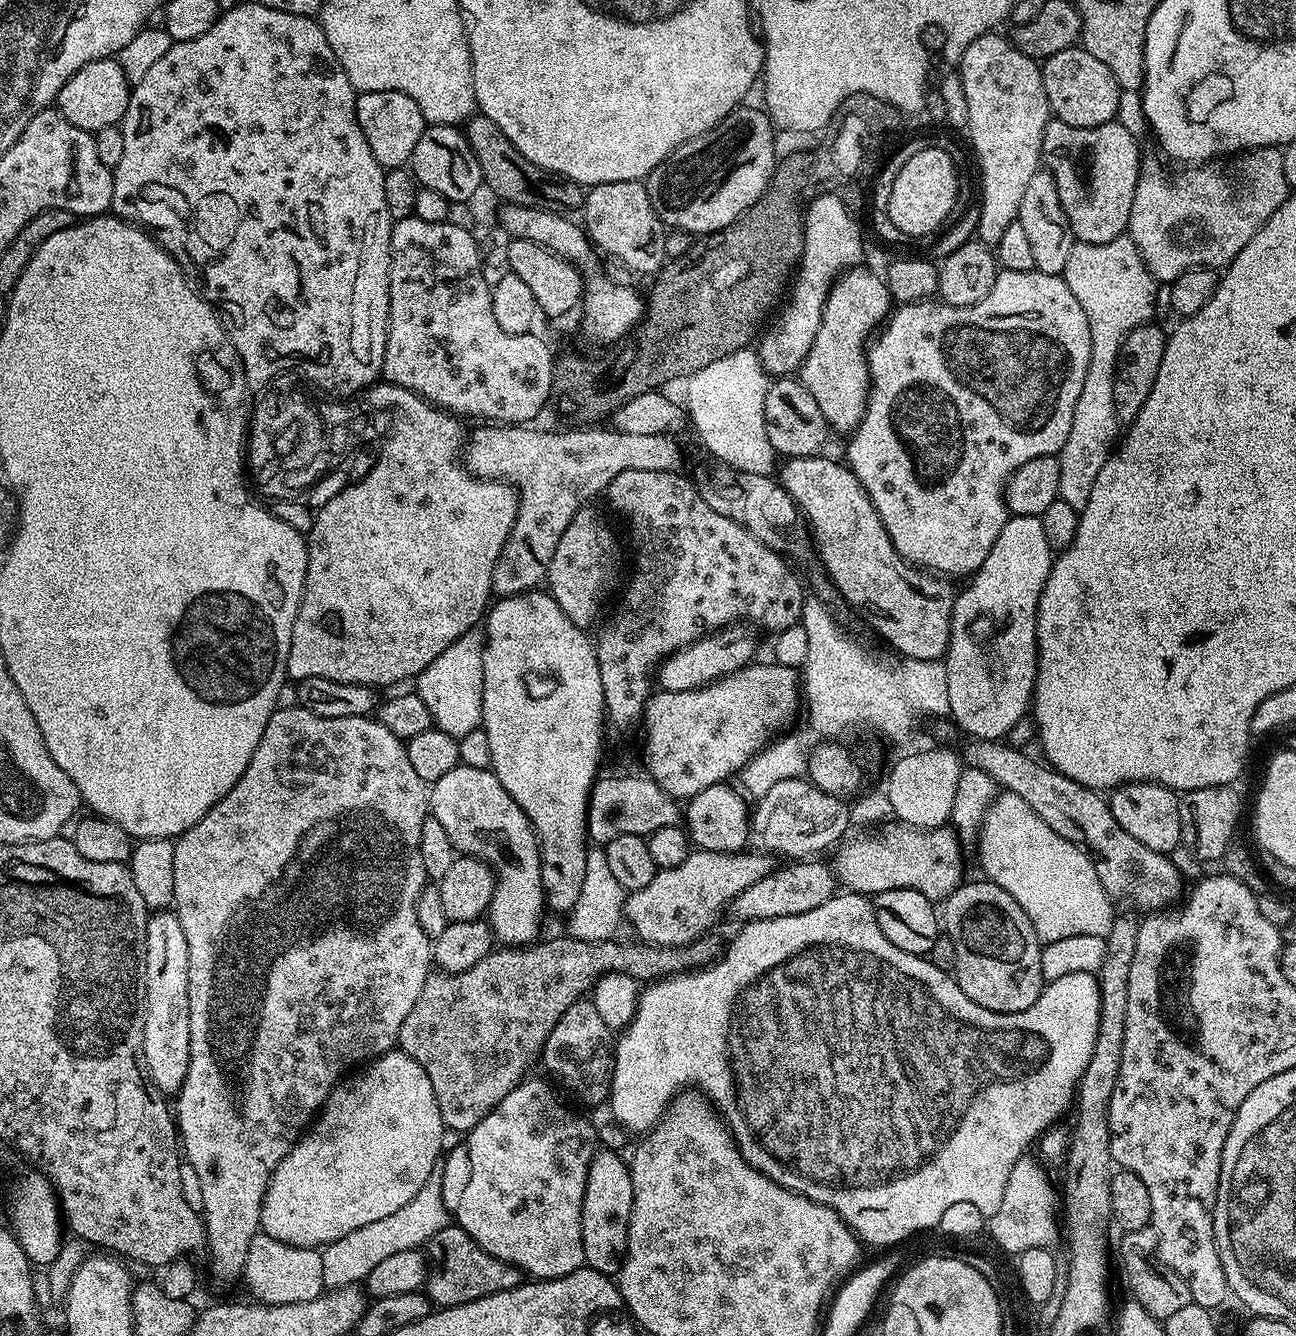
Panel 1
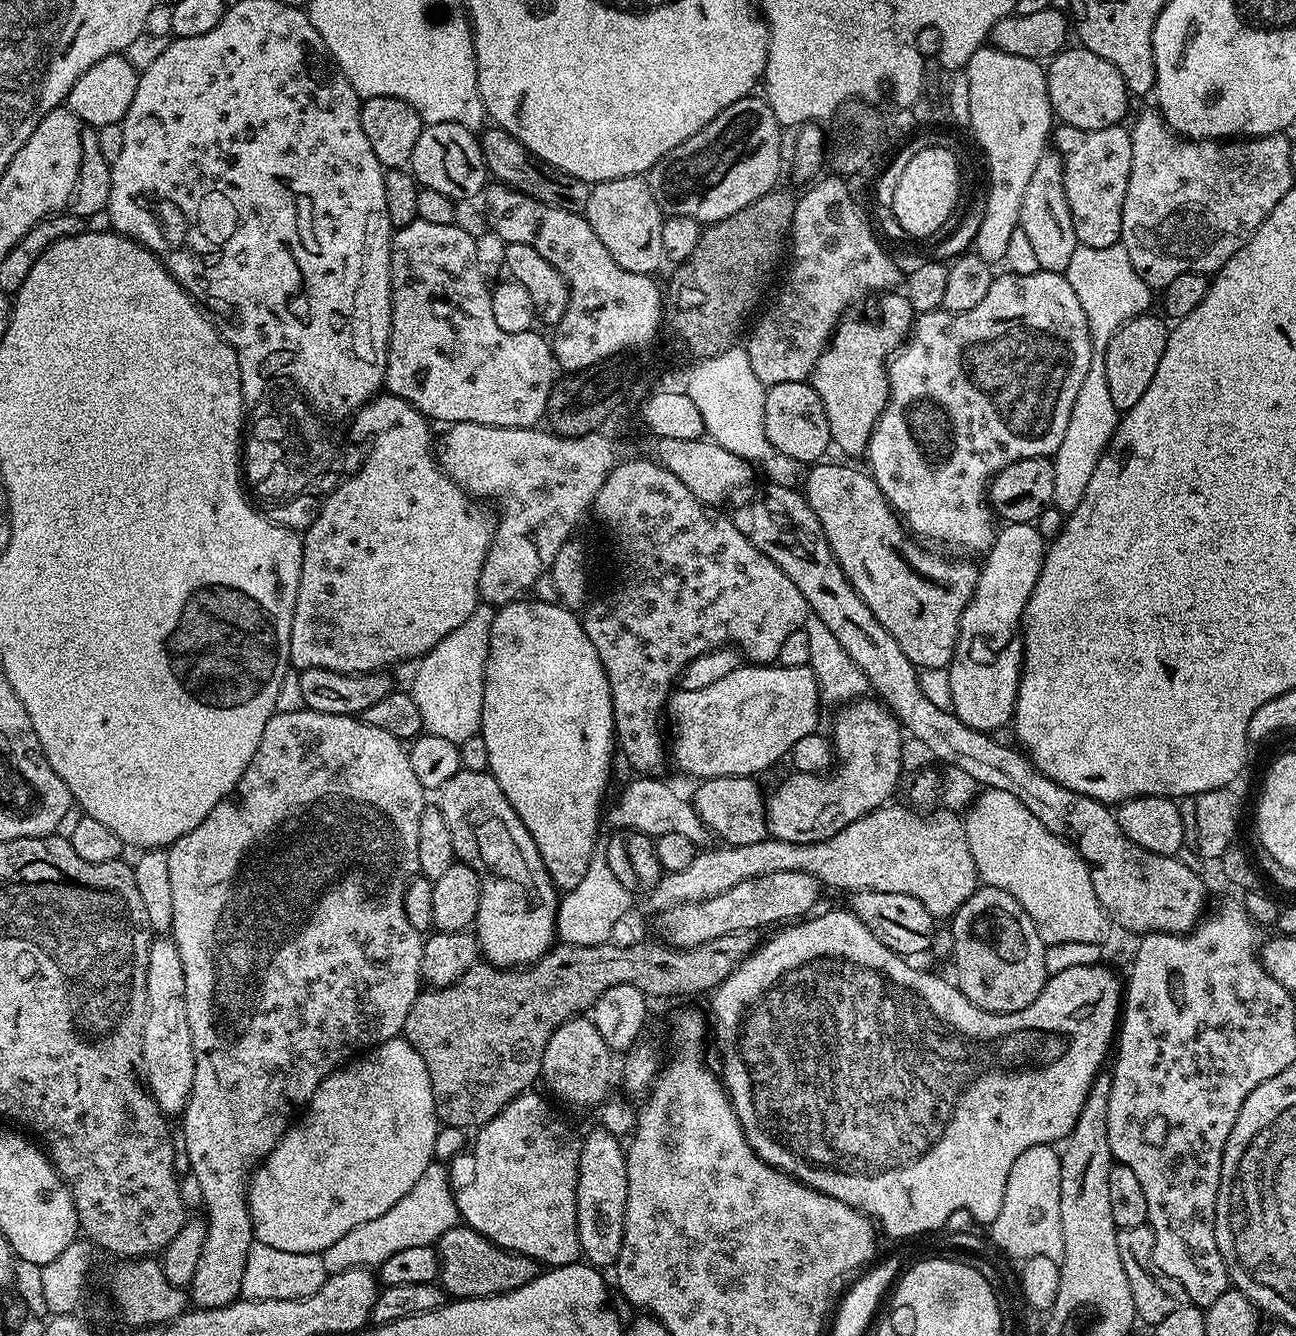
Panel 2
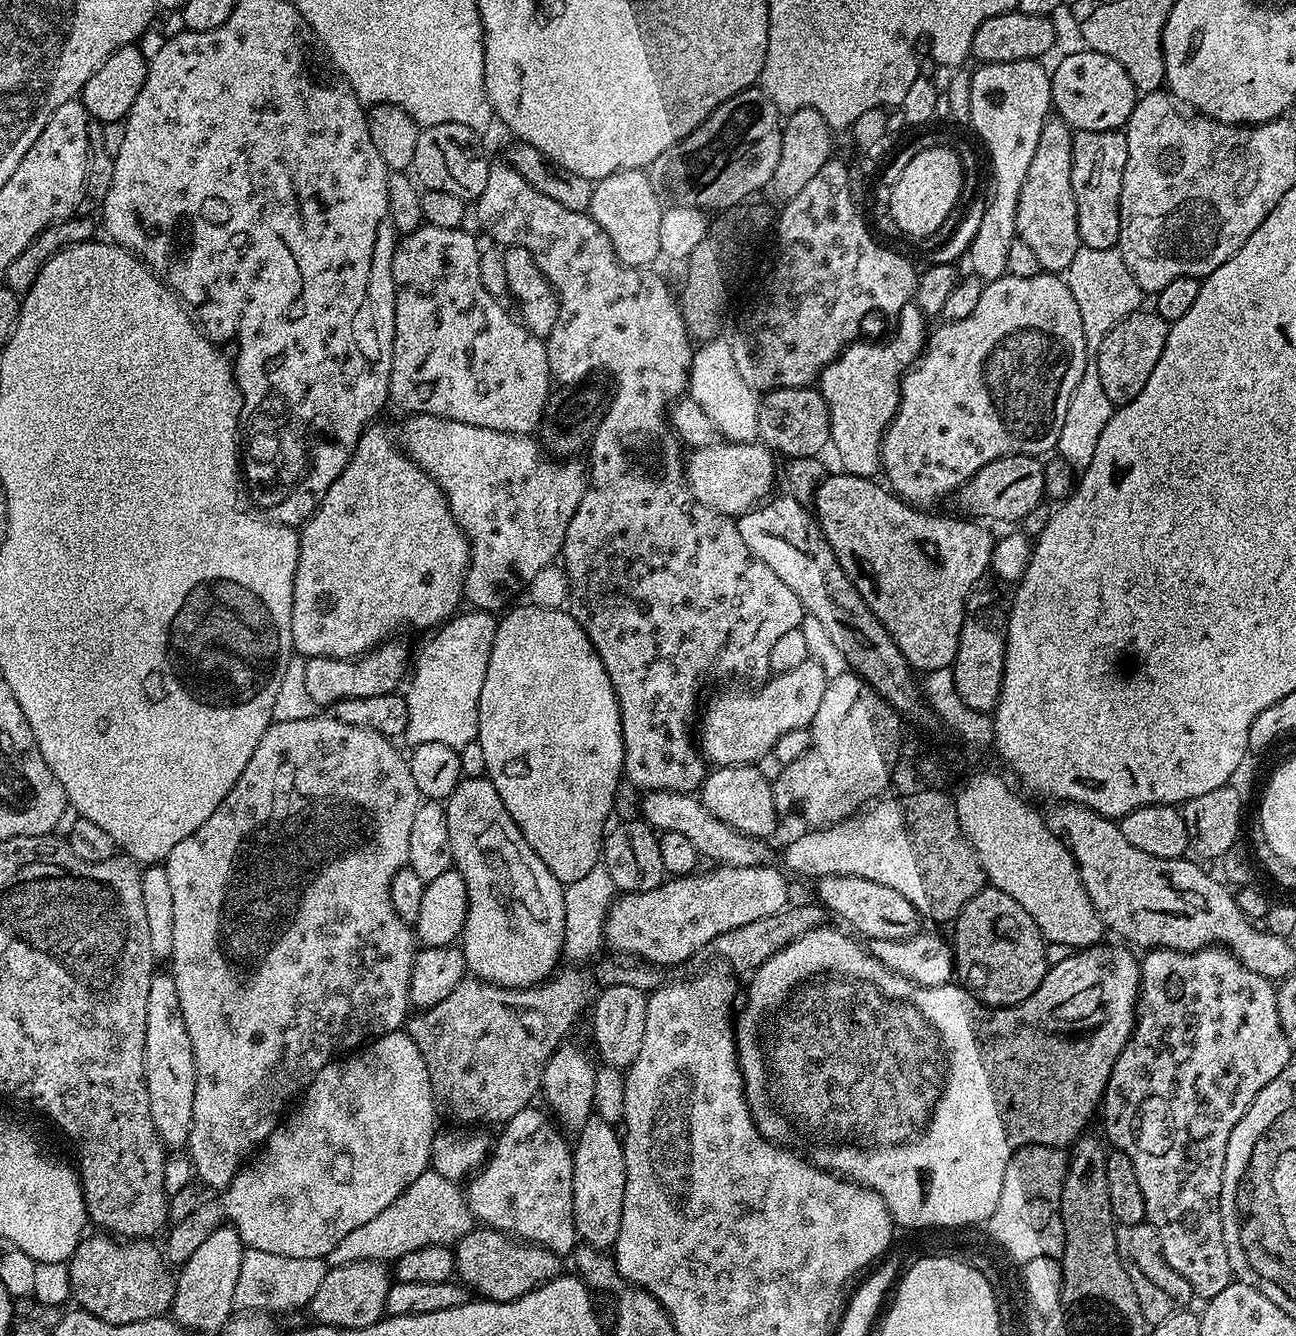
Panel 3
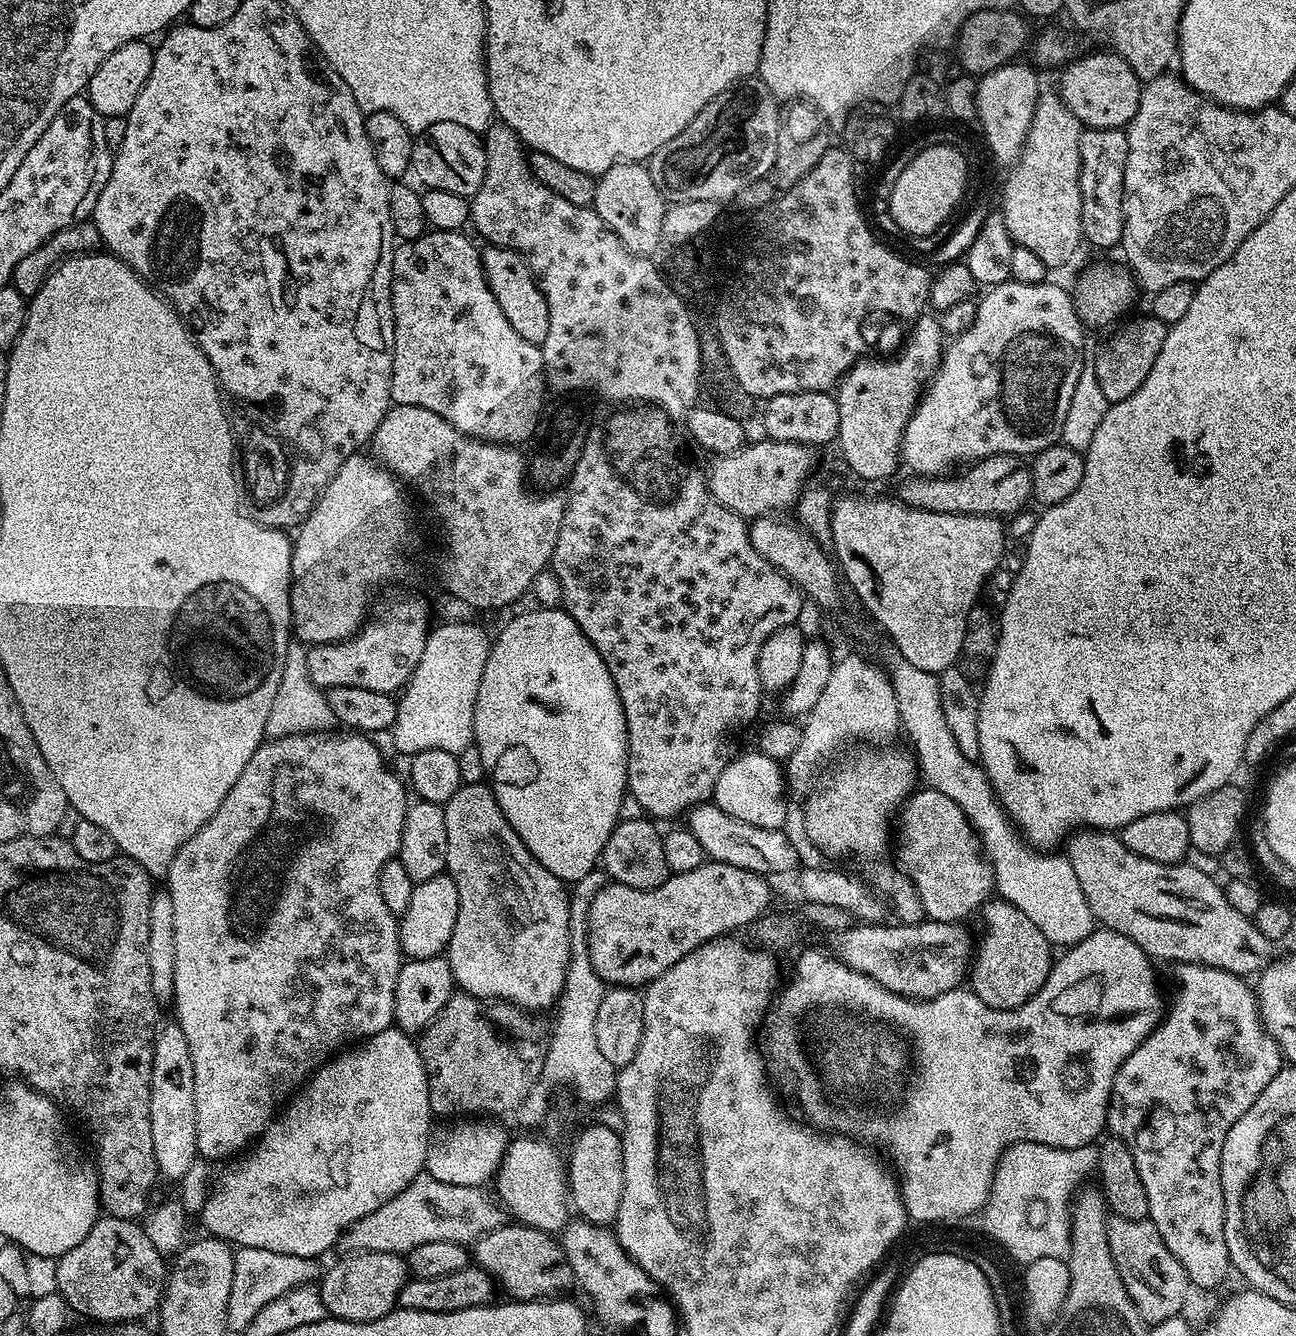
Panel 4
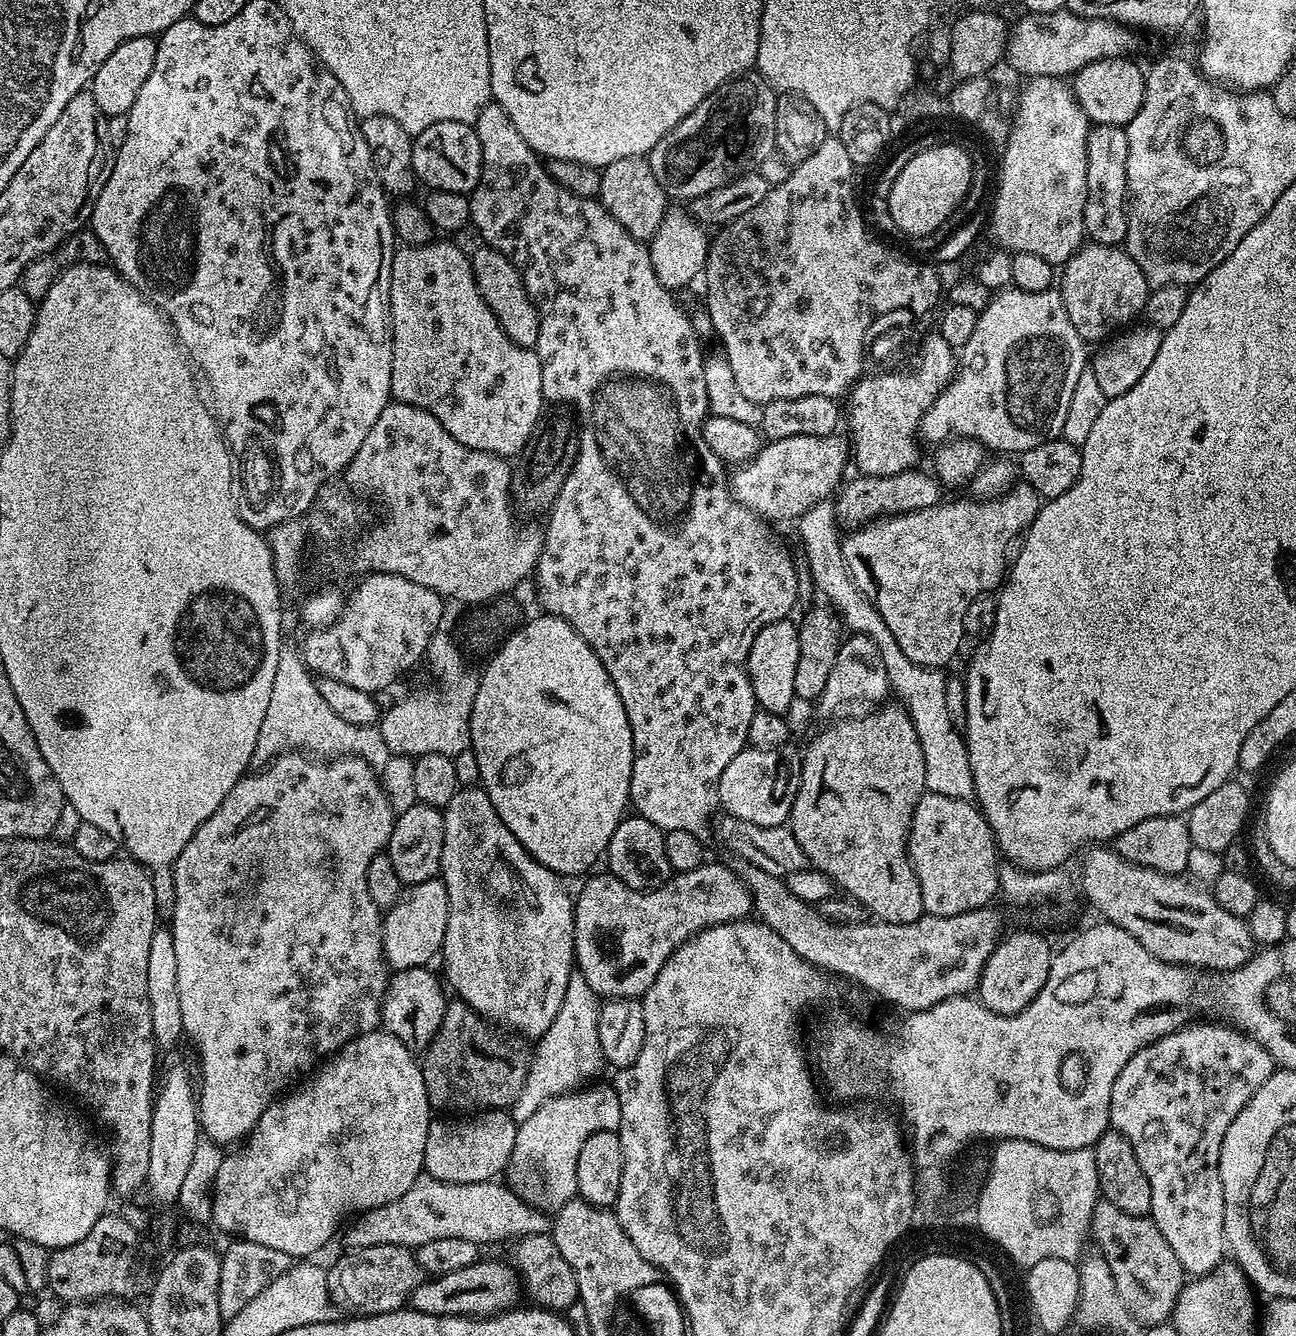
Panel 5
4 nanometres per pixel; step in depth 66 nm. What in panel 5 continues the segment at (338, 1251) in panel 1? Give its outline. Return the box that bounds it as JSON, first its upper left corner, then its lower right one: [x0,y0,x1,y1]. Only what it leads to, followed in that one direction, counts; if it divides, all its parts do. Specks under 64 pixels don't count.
[344,1174,550,1250]

